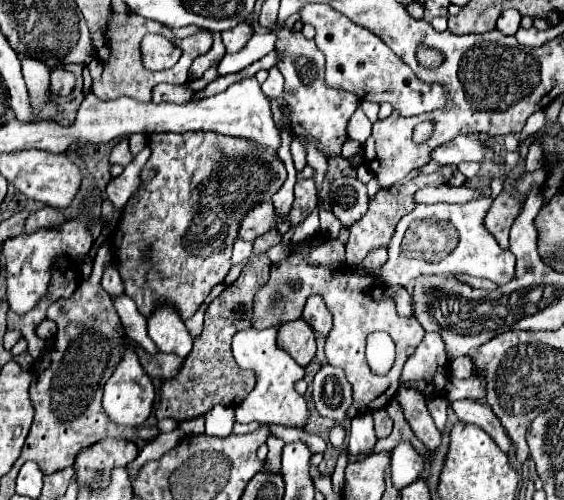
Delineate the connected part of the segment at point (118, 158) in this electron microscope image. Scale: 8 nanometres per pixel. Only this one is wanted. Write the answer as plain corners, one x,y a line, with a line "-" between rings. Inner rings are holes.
123,138
121,142
117,142
115,144
115,148
111,150
111,156
109,156
109,162
111,164
121,164
123,168
133,160
133,156
129,156
129,142

